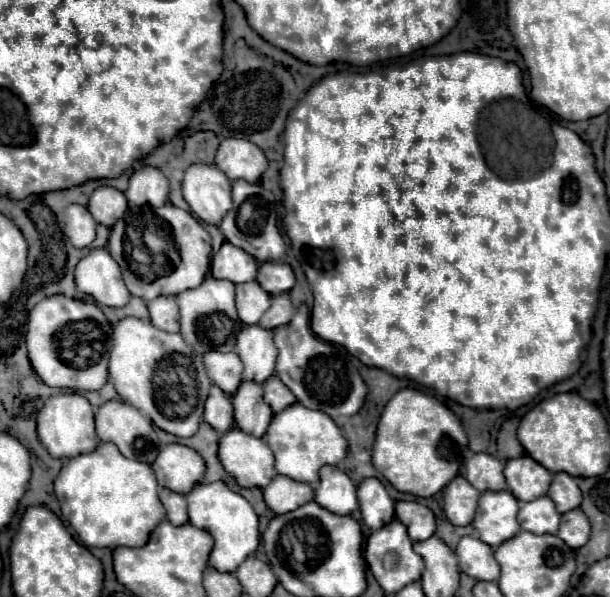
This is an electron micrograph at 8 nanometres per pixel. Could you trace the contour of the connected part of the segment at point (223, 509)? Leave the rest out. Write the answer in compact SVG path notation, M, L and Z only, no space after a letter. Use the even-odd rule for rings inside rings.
M223 482L197 484L185 498L189 504L189 522L201 530L207 530L215 540L209 554L209 566L219 572L235 572L237 566L259 546L259 522L251 504L243 496L231 492Z

